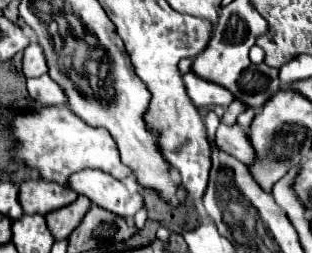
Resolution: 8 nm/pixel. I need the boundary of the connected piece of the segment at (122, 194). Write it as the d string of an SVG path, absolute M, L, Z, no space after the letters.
M83 169L75 173L75 177L71 177L71 189L85 195L93 205L123 219L133 219L143 207L143 197L139 193L131 193L121 181L99 169Z

